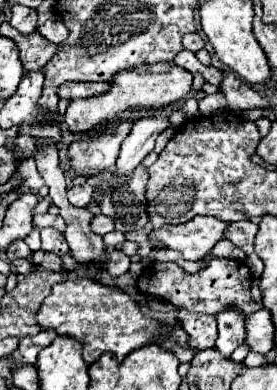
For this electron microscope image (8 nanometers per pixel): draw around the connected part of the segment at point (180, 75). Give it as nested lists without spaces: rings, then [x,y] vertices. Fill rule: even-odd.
[[[159,62],[159,64],[139,64],[133,68],[125,68],[117,72],[109,84],[111,88],[95,98],[77,98],[71,100],[65,114],[65,124],[71,132],[87,134],[97,132],[105,126],[111,116],[127,112],[131,108],[161,108],[167,104],[175,104],[183,100],[191,90],[191,72],[177,66],[175,62]]]

